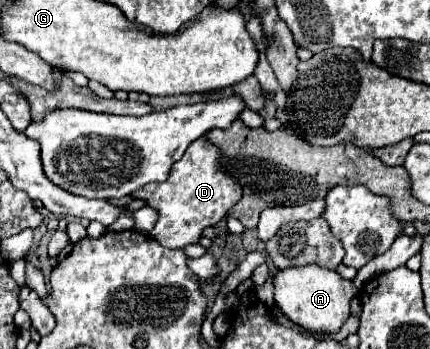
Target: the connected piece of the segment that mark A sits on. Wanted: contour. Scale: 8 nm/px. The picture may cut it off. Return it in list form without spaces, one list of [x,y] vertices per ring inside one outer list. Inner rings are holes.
[[[303,266],[303,268],[287,268],[281,270],[275,278],[275,304],[281,308],[285,316],[289,316],[295,324],[303,326],[311,332],[337,332],[343,322],[349,318],[349,302],[355,298],[355,288],[351,280],[343,280],[335,270],[319,268],[319,266]]]

